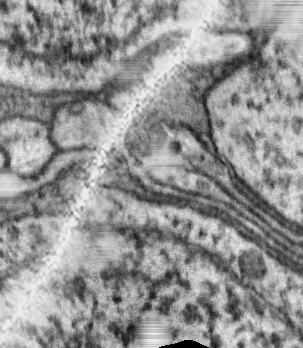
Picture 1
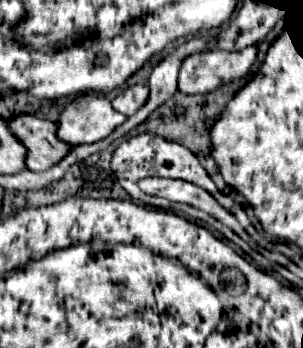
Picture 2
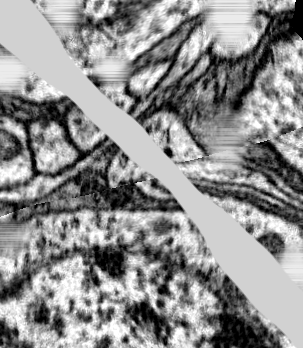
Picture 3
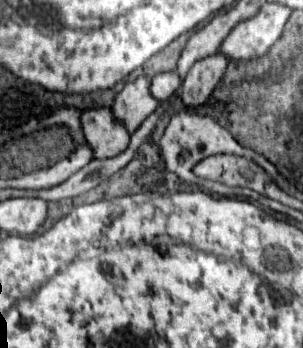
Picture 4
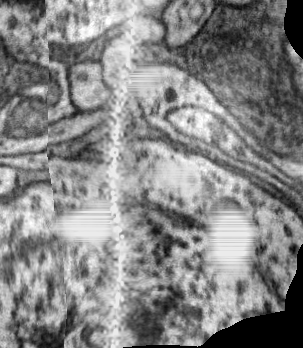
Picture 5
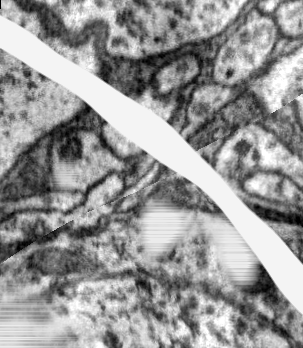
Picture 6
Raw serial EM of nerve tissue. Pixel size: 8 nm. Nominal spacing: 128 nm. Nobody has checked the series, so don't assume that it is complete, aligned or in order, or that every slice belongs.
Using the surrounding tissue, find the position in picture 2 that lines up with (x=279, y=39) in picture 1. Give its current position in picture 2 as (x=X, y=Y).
(x=266, y=61)

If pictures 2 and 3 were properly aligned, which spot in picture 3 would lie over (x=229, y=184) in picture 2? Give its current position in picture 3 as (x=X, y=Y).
(x=259, y=161)

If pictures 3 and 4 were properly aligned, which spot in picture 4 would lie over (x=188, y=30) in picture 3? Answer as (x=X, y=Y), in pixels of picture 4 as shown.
(x=175, y=52)

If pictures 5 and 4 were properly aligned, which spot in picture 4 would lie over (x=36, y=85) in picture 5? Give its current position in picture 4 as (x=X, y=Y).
(x=61, y=100)

